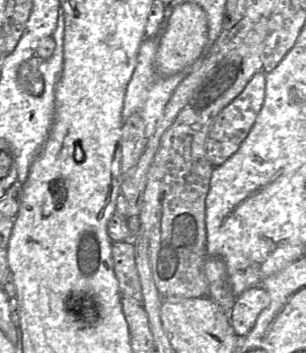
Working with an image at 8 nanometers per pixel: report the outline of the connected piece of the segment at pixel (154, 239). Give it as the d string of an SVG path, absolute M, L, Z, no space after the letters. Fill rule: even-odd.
M262 18L241 45L205 77L163 134L149 167L137 235L146 237L152 277L162 299L208 296L204 271L207 241L205 200L215 167L206 157L206 139L220 111L244 90L255 73L262 71L267 34L268 18Z

